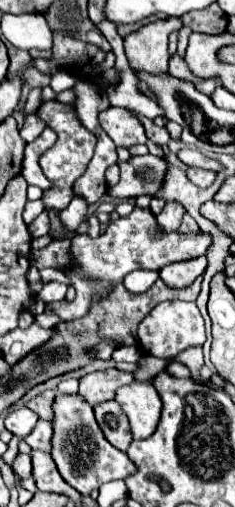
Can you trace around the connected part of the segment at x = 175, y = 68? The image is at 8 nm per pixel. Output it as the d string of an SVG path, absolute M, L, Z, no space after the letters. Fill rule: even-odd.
M176 53L172 59L170 59L170 71L168 71L172 77L178 77L178 79L188 79L188 81L196 81L194 75L190 75L190 71L186 71L186 61Z

